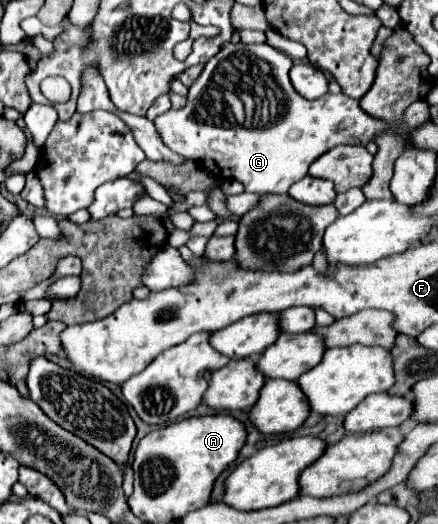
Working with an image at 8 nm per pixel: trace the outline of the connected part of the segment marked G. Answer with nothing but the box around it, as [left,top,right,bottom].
[154,42,388,194]

